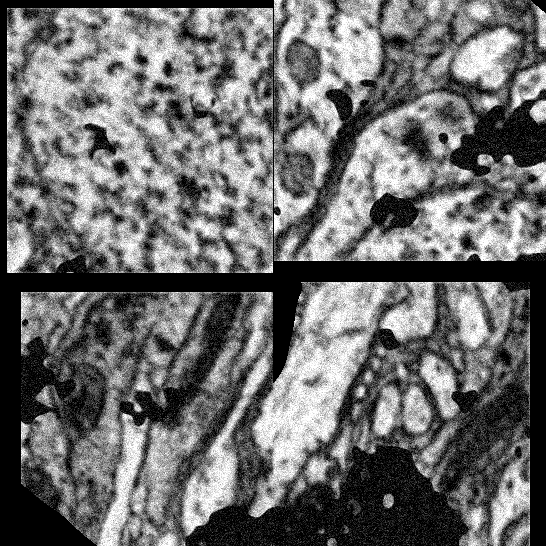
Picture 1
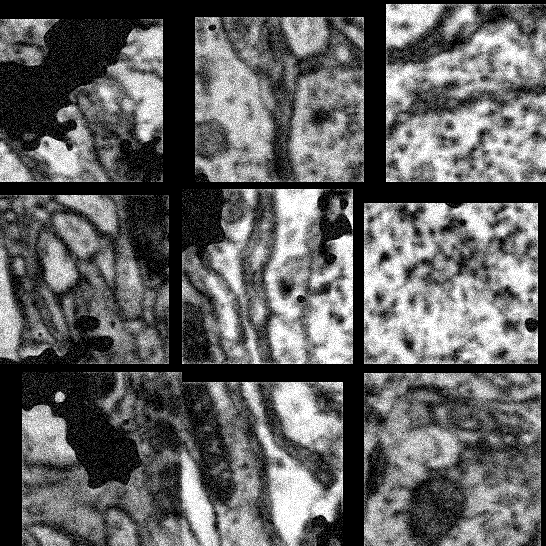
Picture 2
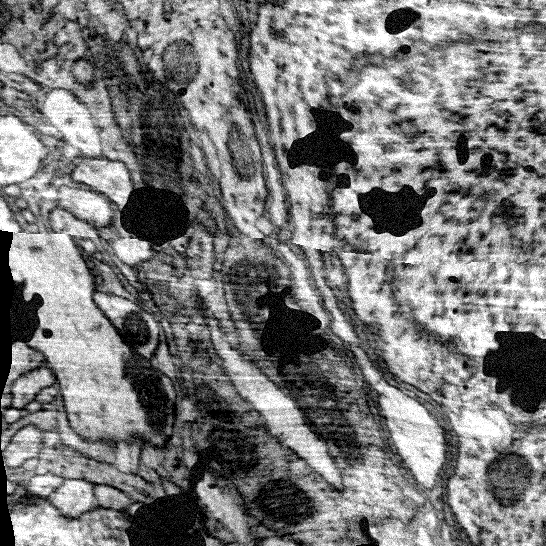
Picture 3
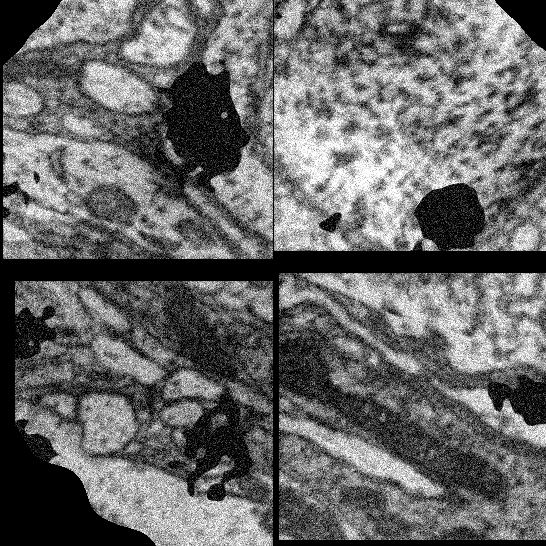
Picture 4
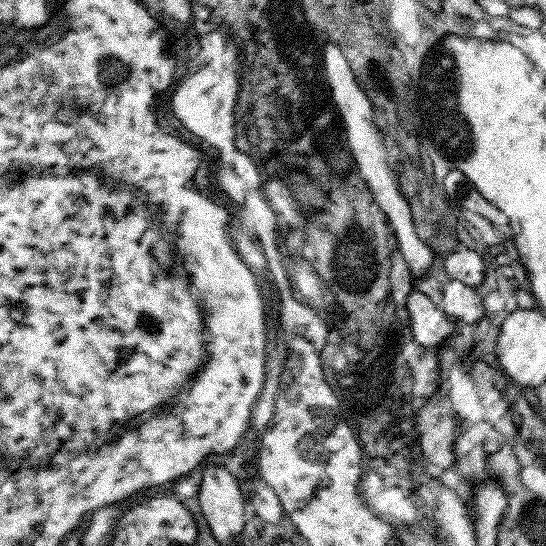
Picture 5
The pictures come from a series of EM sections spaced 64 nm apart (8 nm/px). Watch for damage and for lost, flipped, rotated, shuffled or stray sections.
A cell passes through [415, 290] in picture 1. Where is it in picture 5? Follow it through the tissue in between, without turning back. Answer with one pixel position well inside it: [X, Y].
[527, 344]

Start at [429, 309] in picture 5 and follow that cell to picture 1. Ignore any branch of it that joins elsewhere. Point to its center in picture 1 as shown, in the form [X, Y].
[440, 376]

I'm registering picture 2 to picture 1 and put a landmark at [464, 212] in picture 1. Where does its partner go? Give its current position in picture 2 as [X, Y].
[418, 132]

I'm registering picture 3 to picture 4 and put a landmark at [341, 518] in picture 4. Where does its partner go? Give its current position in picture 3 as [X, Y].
[188, 413]

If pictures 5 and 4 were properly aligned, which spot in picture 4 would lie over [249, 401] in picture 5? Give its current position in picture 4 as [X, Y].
[221, 192]

